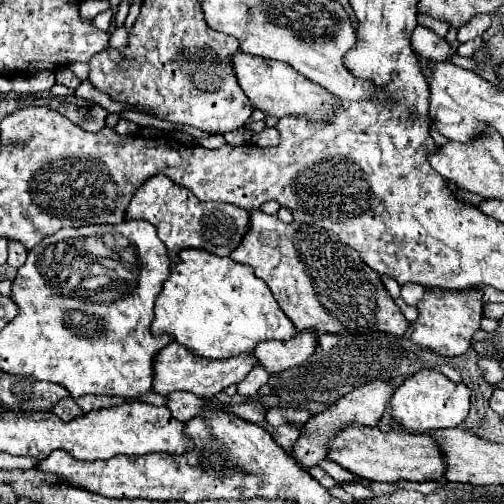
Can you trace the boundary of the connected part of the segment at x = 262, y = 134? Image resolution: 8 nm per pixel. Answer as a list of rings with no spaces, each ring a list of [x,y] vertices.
[[[265,127],[263,131],[259,131],[251,137],[251,143],[261,145],[261,147],[273,147],[273,145],[279,143],[279,133],[273,127]]]

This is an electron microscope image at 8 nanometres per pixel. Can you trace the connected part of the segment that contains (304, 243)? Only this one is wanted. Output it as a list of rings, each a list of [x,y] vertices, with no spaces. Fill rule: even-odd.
[[[259,209],[249,213],[251,227],[231,257],[255,269],[255,275],[269,285],[273,297],[297,331],[313,329],[331,335],[383,331],[395,337],[407,333],[411,323],[383,287],[381,275],[375,277],[375,271],[357,257],[355,249],[341,245],[333,231],[281,223],[275,215],[265,215]]]

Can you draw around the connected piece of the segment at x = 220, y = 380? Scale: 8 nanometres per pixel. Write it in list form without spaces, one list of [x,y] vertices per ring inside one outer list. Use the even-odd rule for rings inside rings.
[[[173,341],[171,345],[163,347],[153,359],[153,393],[169,395],[173,391],[189,391],[189,393],[195,393],[197,397],[211,399],[219,391],[227,389],[229,385],[241,383],[253,365],[257,365],[257,361],[251,353],[243,353],[239,357],[231,357],[225,361],[209,361],[209,359],[195,357],[183,345]]]

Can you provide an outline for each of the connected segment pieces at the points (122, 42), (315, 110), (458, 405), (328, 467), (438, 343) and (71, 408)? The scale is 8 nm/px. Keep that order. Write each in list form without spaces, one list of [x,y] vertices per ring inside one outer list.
[[[124,26],[116,28],[110,35],[109,45],[114,48],[123,48],[128,42],[128,31]]]
[[[237,51],[229,61],[237,75],[237,83],[241,85],[241,91],[247,95],[247,99],[251,101],[255,109],[261,109],[267,115],[277,117],[277,119],[285,115],[305,115],[315,121],[329,121],[333,117],[333,109],[335,109],[333,103],[337,99],[329,91],[319,87],[317,83],[309,81],[307,77],[291,69],[289,65],[255,57],[255,55],[247,55],[241,51]]]
[[[419,369],[405,379],[391,397],[391,415],[409,433],[427,433],[439,427],[457,427],[469,413],[471,391],[465,383],[453,383],[437,369]]]
[[[324,460],[318,464],[323,470],[325,470],[335,481],[337,484],[343,483],[357,483],[361,480],[357,475],[353,475],[353,473],[343,469],[337,463],[333,463],[333,461]]]
[[[425,287],[425,295],[417,303],[419,317],[413,321],[413,331],[409,339],[423,351],[433,351],[441,357],[459,357],[471,347],[471,335],[479,331],[479,321],[483,317],[481,289],[469,287],[463,291],[443,291],[441,295]]]
[[[71,397],[61,399],[51,411],[53,411],[57,417],[61,417],[61,421],[71,421],[71,419],[83,415],[83,411],[79,409],[79,405],[77,405],[75,399],[71,399]]]

